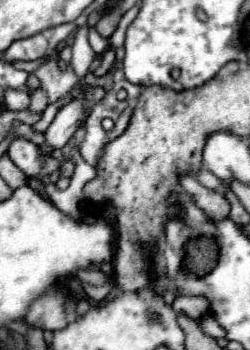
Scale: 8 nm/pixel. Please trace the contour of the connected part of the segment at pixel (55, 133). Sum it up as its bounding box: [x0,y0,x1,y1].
[41,87,105,155]

